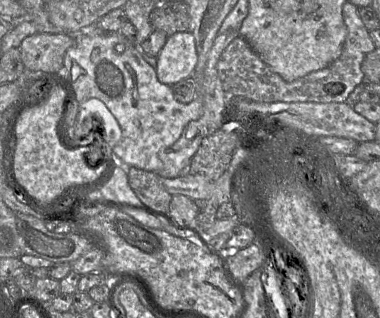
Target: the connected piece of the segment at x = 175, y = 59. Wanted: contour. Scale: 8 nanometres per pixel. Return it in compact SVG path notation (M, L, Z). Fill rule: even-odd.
M191 31L168 36L155 67L158 80L172 86L193 75L198 62L195 38Z

